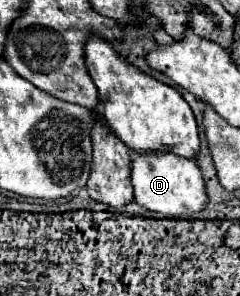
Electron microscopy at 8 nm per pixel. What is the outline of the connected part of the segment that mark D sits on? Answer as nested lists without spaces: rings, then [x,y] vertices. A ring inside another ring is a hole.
[[[134,154],[132,186],[134,186],[134,200],[140,206],[152,212],[168,214],[168,218],[200,212],[208,204],[206,186],[196,162],[174,154]]]

